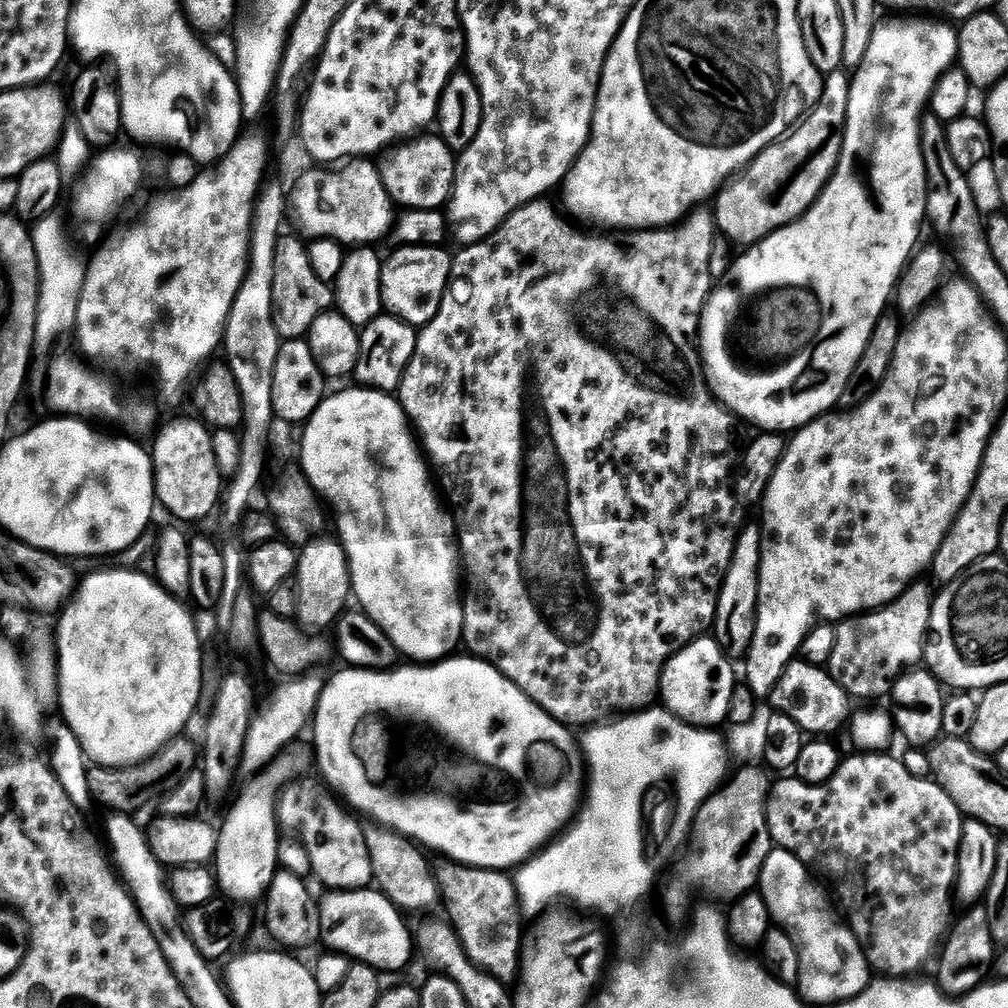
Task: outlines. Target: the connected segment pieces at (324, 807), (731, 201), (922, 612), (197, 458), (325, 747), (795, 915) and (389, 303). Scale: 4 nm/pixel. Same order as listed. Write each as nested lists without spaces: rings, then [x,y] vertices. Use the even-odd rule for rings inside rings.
[[[301,778],[289,783],[279,793],[279,823],[285,829],[288,827],[290,831],[297,832],[297,834],[292,834],[298,837],[299,843],[303,844],[306,850],[311,875],[313,877],[316,875],[325,884],[325,889],[342,892],[367,889],[373,883],[372,863],[370,862],[370,850],[366,850],[366,838],[361,821],[319,779],[316,779],[317,781],[308,779]]]
[[[847,71],[827,73],[823,77],[823,90],[830,90],[834,94],[832,102],[826,102],[828,106],[818,111],[812,108],[795,125],[794,131],[783,137],[775,144],[769,144],[763,152],[756,155],[756,159],[743,169],[731,182],[725,183],[719,189],[715,197],[716,208],[714,207],[714,219],[717,229],[725,232],[730,239],[740,246],[751,246],[760,243],[772,232],[784,228],[800,219],[809,208],[816,202],[816,197],[824,191],[829,180],[832,179],[836,165],[841,163],[840,151],[846,148],[844,138],[844,127],[846,126],[846,114],[848,113],[848,95],[850,94],[850,76]]]
[[[920,583],[909,585],[907,591],[892,602],[890,608],[894,614],[888,615],[886,622],[878,622],[877,615],[870,614],[861,619],[857,627],[848,625],[851,624],[848,622],[837,625],[834,652],[828,669],[851,699],[889,695],[900,676],[923,661],[920,634],[927,633],[934,598],[931,590],[929,592]]]
[[[196,418],[176,420],[162,428],[156,445],[150,448],[159,507],[161,504],[170,515],[180,520],[204,520],[222,500],[222,469],[216,460],[213,433]]]
[[[456,654],[451,658],[432,662],[427,666],[408,666],[412,668],[394,669],[393,667],[391,670],[373,670],[355,666],[345,667],[345,672],[338,673],[325,686],[324,693],[318,696],[318,703],[314,709],[314,726],[316,722],[314,760],[318,768],[320,764],[321,774],[319,775],[326,781],[327,787],[333,793],[339,794],[343,803],[349,809],[359,813],[361,817],[368,816],[364,818],[377,824],[383,824],[385,828],[393,828],[417,845],[425,849],[433,848],[434,851],[440,852],[436,854],[450,860],[457,860],[459,864],[470,864],[474,868],[508,870],[513,867],[512,840],[508,840],[508,804],[500,800],[500,804],[492,804],[492,808],[488,808],[488,816],[484,816],[484,812],[476,808],[476,796],[472,796],[472,792],[476,792],[476,788],[484,788],[484,784],[492,788],[492,780],[504,780],[504,776],[508,776],[508,780],[512,780],[512,776],[520,776],[520,780],[524,780],[524,740],[528,740],[528,744],[536,740],[532,748],[540,748],[540,744],[556,744],[556,736],[566,735],[569,729],[550,714],[546,714],[546,710],[542,710],[530,698],[526,698],[526,694],[522,694],[522,690],[518,690],[518,686],[514,686],[514,682],[510,682],[510,678],[503,676],[494,665],[471,654],[460,655]],[[484,820],[488,820],[488,824],[496,824],[496,828],[504,832],[504,840],[492,840],[496,848],[492,848],[492,844],[488,844],[488,836],[484,836],[484,828],[488,828]]]
[[[773,847],[760,871],[758,891],[764,897],[769,917],[791,936],[799,948],[799,995],[809,1005],[840,1006],[845,1000],[853,1000],[868,989],[870,969],[858,938],[847,923],[842,922],[830,896],[828,901],[827,894],[816,885],[815,879],[817,877],[810,871],[809,865],[802,863],[793,852]]]
[[[397,247],[392,257],[384,260],[382,270],[382,298],[385,309],[397,320],[413,326],[423,326],[438,314],[444,296],[448,292],[448,282],[452,279],[453,253],[443,247],[413,248]]]

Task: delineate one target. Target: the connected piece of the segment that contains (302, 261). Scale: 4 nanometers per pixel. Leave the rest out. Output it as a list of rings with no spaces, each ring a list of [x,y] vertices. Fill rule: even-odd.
[[[286,236],[276,241],[276,260],[272,267],[274,270],[272,320],[276,324],[281,341],[307,337],[317,318],[329,311],[334,304],[333,289],[314,272],[305,241]]]

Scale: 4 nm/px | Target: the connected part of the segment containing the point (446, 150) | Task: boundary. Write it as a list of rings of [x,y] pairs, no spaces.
[[[420,134],[407,142],[401,142],[387,149],[379,157],[378,167],[382,182],[393,205],[401,209],[437,208],[440,210],[452,198],[452,188],[456,184],[457,157],[439,135],[428,135]]]

